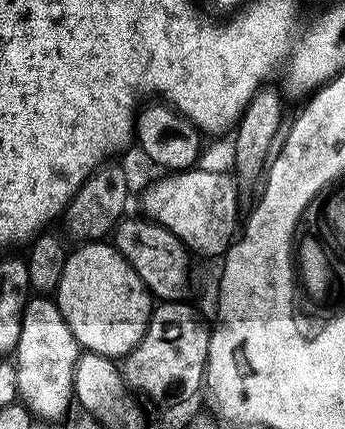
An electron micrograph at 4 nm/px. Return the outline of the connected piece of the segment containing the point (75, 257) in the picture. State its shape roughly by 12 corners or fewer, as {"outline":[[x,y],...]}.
{"outline":[[117,247],[65,256],[56,302],[83,352],[115,361],[152,296]]}

